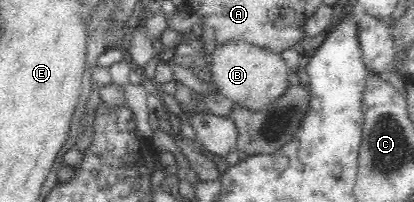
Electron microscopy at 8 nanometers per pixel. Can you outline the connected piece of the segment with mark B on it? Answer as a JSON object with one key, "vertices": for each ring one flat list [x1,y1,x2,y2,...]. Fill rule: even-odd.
{"vertices":[[225,41,211,53,210,75,215,88,234,104,249,109,263,109,283,95,287,89,287,66,281,56,269,49,257,47,246,41]]}

